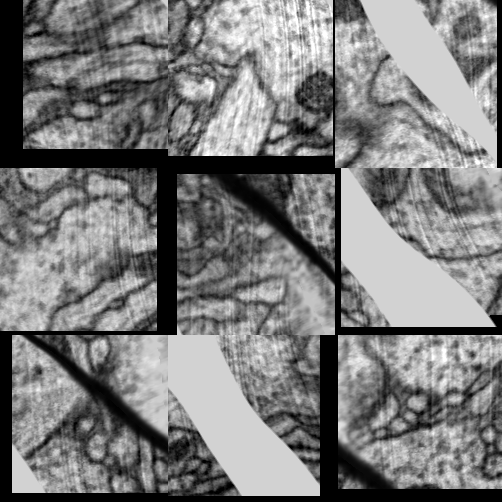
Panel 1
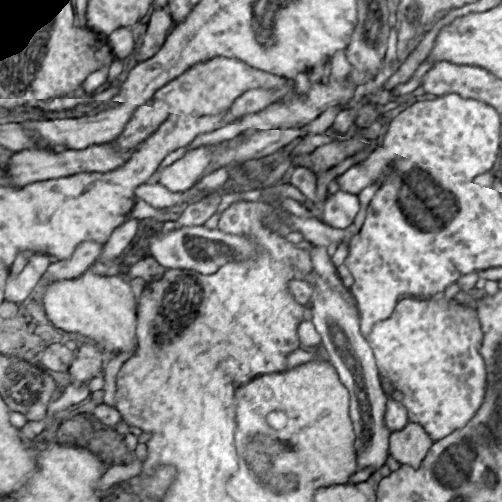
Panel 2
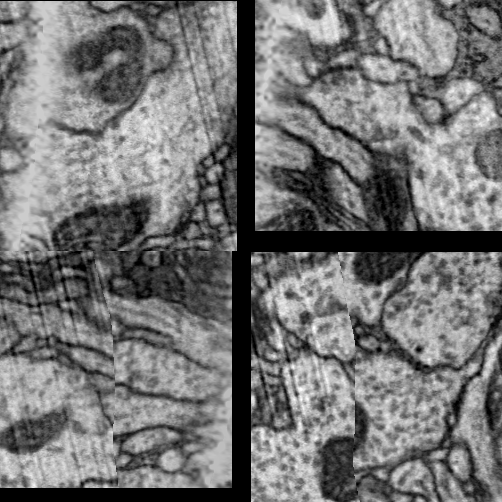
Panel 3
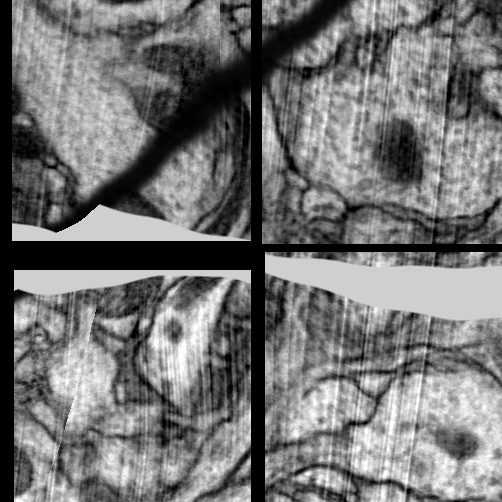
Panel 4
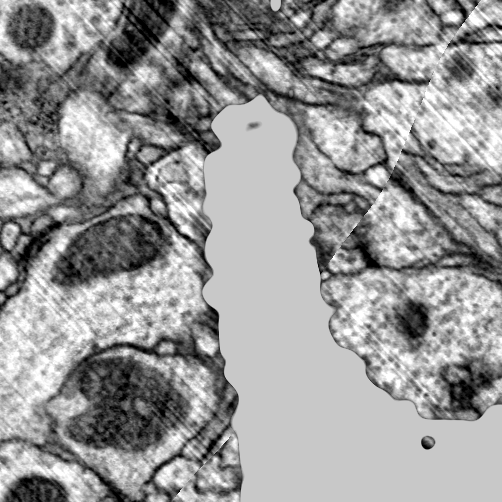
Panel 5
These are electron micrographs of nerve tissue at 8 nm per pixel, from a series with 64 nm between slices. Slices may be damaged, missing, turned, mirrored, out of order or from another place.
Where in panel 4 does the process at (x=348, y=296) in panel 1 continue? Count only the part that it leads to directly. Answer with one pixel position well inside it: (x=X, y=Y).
(x=331, y=479)

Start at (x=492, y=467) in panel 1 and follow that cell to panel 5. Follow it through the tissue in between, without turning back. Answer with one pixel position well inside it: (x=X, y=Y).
(x=453, y=374)

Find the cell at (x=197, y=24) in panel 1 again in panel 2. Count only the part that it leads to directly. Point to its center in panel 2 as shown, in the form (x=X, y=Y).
(x=108, y=415)

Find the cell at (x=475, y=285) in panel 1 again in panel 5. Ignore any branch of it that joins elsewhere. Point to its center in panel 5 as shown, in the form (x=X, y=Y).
(x=492, y=5)

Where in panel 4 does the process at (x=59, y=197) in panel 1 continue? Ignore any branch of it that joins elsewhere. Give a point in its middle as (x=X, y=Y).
(x=134, y=417)

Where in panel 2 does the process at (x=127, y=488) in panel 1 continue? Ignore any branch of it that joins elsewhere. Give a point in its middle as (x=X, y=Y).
(x=300, y=292)

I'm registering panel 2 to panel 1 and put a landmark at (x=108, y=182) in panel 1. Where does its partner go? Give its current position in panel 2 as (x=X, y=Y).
(x=117, y=249)

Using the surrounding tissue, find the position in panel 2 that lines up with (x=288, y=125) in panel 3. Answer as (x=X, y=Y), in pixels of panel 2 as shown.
(x=117, y=146)

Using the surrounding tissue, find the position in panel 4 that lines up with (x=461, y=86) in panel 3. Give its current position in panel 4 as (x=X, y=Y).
(x=43, y=406)

